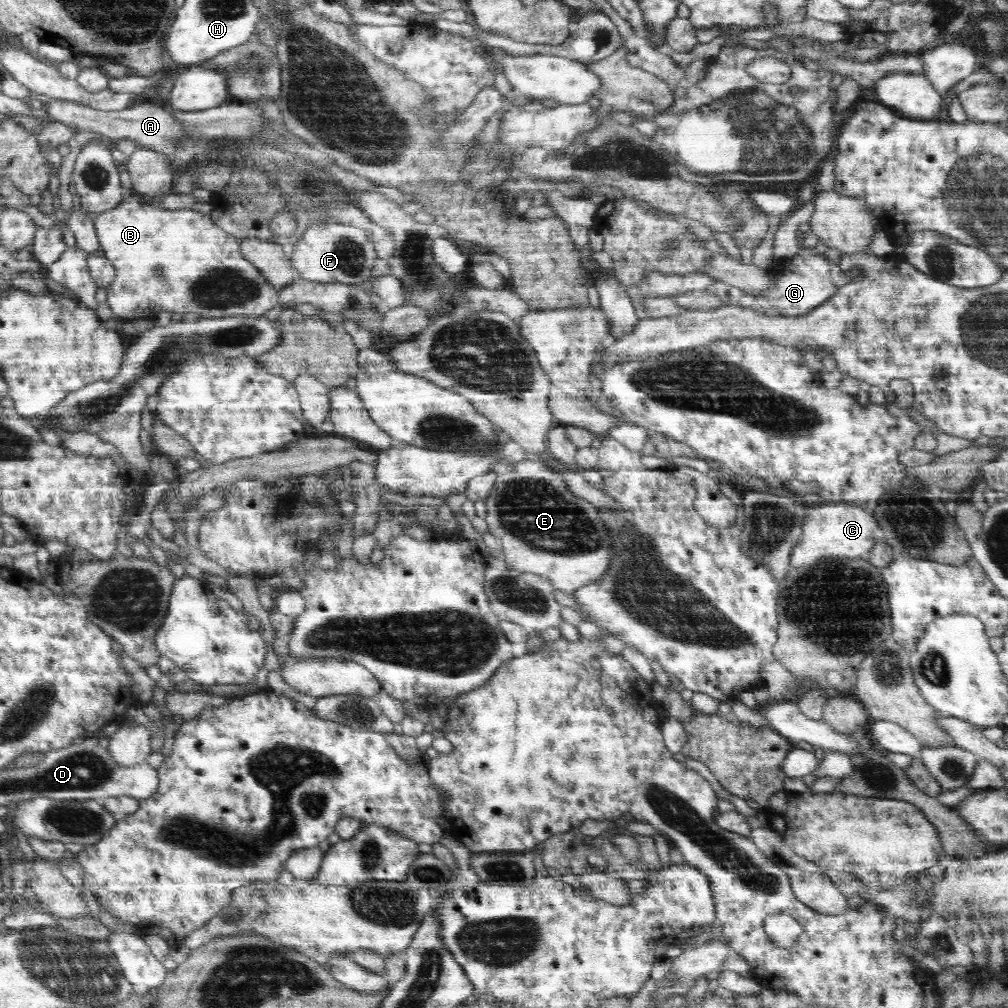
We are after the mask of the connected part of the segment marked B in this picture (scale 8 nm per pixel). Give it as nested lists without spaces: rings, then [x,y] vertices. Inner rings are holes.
[[[132,194],[114,208],[97,215],[94,228],[103,255],[114,265],[115,277],[107,288],[107,303],[120,322],[150,319],[159,312],[198,314],[200,319],[240,315],[259,317],[276,307],[280,300],[279,290],[266,281],[260,269],[244,258],[238,240],[202,211],[163,209],[142,195]]]

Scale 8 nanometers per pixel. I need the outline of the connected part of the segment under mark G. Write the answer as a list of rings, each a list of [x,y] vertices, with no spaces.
[[[803,247],[797,255],[784,262],[784,271],[778,272],[773,278],[774,286],[768,288],[762,296],[746,294],[743,290],[722,282],[716,281],[710,284],[704,291],[718,296],[725,305],[736,305],[754,309],[756,312],[772,316],[784,315],[789,317],[804,316],[816,306],[830,300],[838,288],[850,282],[850,276],[846,274],[846,268],[840,264],[834,264],[826,259],[823,254],[814,253],[814,249]]]

